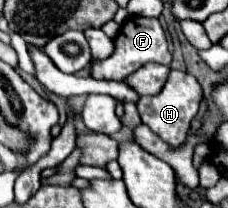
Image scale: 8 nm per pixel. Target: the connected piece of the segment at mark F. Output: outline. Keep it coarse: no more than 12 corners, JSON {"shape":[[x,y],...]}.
{"shape":[[129,16],[115,50],[91,60],[97,80],[125,80],[147,62],[171,64],[157,18]]}

